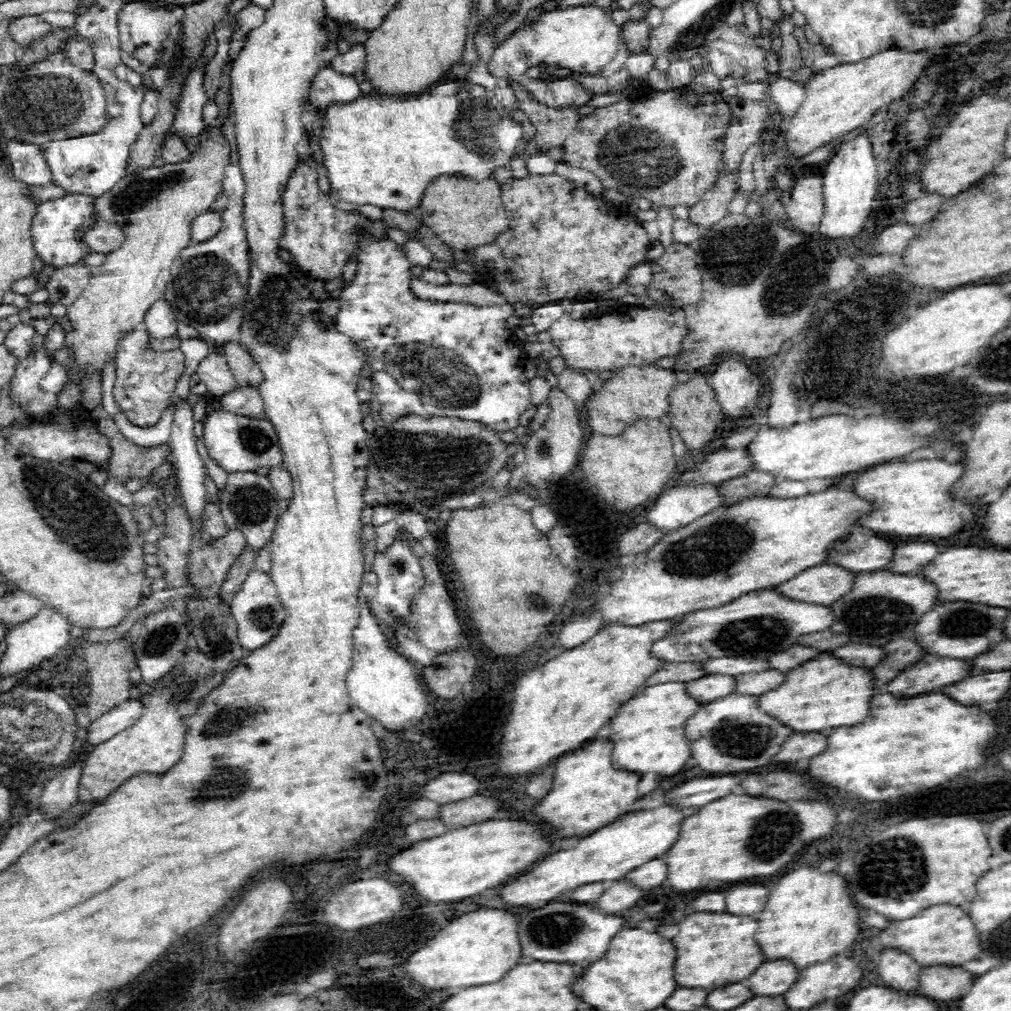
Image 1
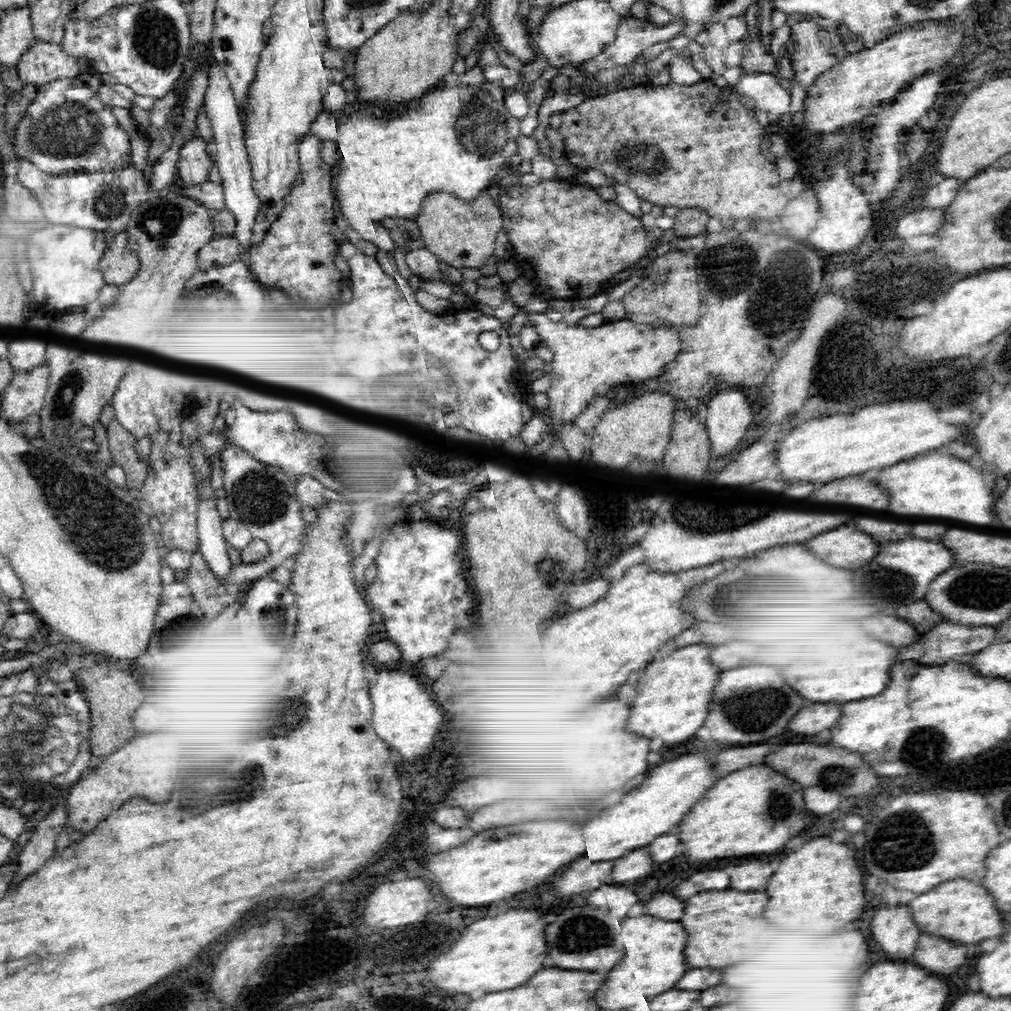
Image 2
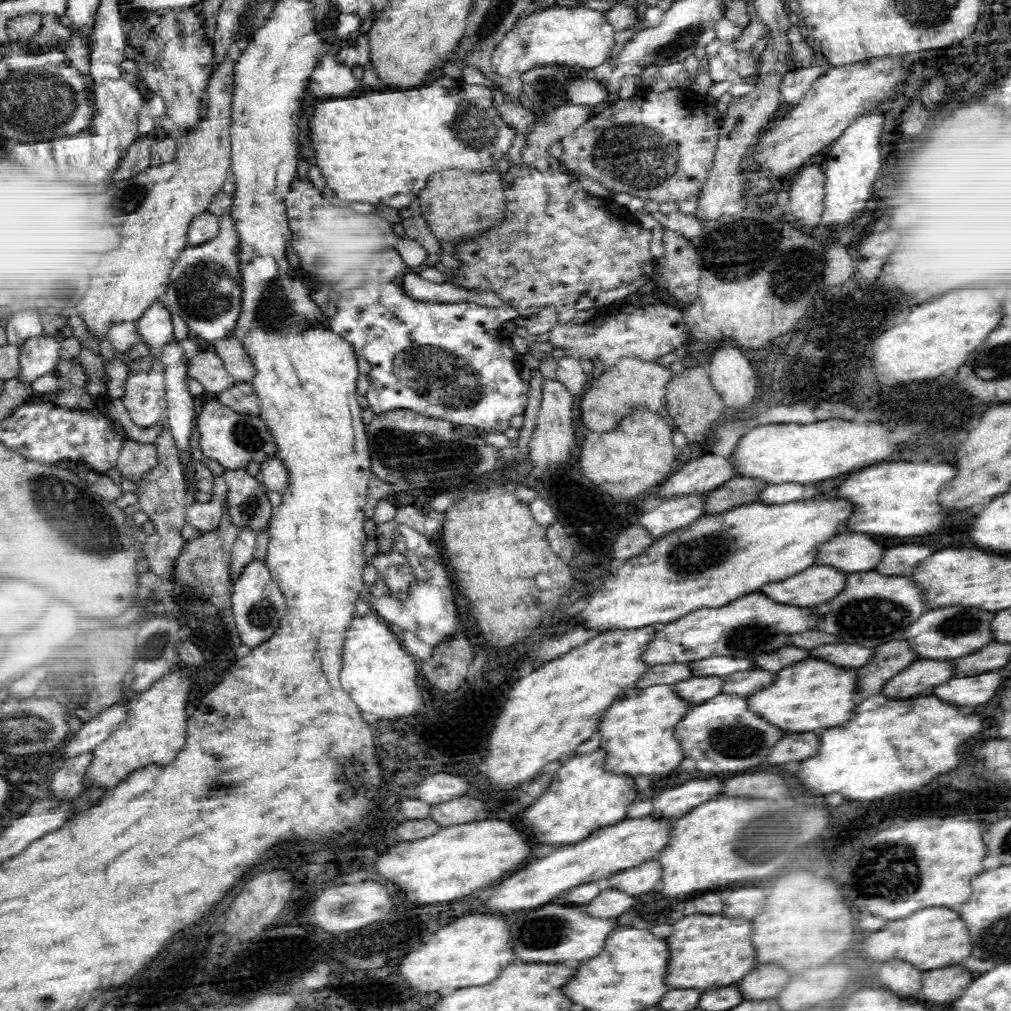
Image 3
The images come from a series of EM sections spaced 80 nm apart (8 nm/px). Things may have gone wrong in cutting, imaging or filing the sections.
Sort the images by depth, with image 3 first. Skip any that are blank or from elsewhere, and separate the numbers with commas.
3, 1, 2

